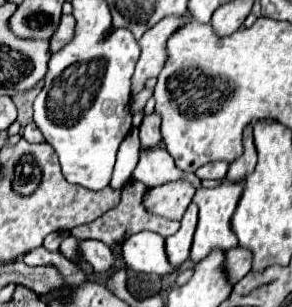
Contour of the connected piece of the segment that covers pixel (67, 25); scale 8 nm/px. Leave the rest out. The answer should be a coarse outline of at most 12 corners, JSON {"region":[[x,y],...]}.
{"region":[[62,16],[56,36],[52,36],[50,50],[64,48],[76,28],[74,16]]}

